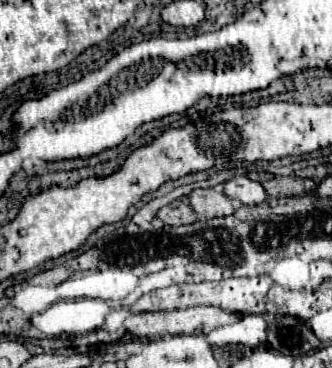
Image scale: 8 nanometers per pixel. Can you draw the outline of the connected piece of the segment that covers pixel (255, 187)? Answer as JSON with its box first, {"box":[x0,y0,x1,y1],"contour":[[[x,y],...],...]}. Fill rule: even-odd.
{"box":[222,176,266,204],"contour":[[[234,176],[222,184],[224,194],[230,200],[242,202],[242,204],[262,204],[266,200],[266,190],[260,182],[254,182],[246,176]]]}

